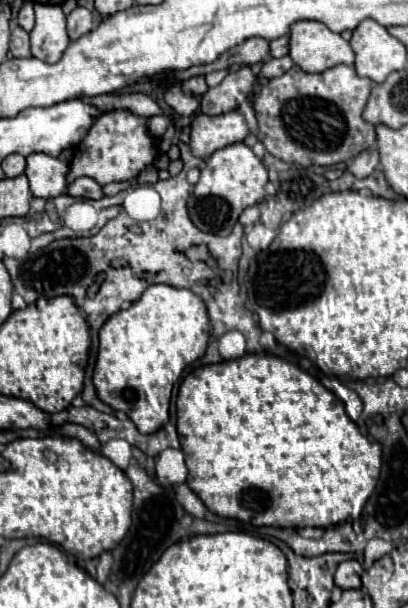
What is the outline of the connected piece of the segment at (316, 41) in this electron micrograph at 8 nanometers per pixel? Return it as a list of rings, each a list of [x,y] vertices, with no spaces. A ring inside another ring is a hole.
[[[301,20],[291,24],[289,28],[289,56],[291,60],[305,72],[323,72],[337,64],[353,66],[355,54],[347,40],[343,40],[339,34],[331,32],[325,24],[313,22],[313,20]]]

